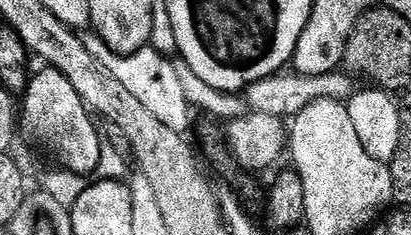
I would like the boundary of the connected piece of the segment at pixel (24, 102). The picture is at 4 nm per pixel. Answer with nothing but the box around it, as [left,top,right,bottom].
[20,66,104,177]

